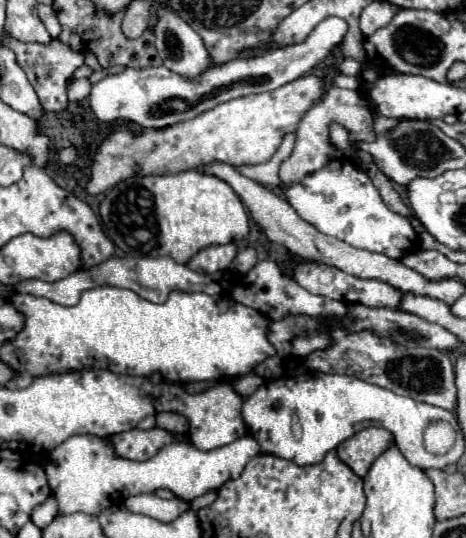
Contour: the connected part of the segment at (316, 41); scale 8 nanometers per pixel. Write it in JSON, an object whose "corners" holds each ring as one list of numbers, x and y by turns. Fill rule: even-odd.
{"corners":[[328,16,312,30,312,34,302,44,270,48,258,56,234,58,226,64,206,68,194,80,176,76,176,72,164,66,140,68,140,70,126,68,122,74,108,74,92,86,90,108,96,114,96,118,104,122,130,120,142,128,164,128,176,122,184,122,206,110,212,110,216,104,256,92,270,92,308,74,338,46,346,30,348,24,344,20]]}

